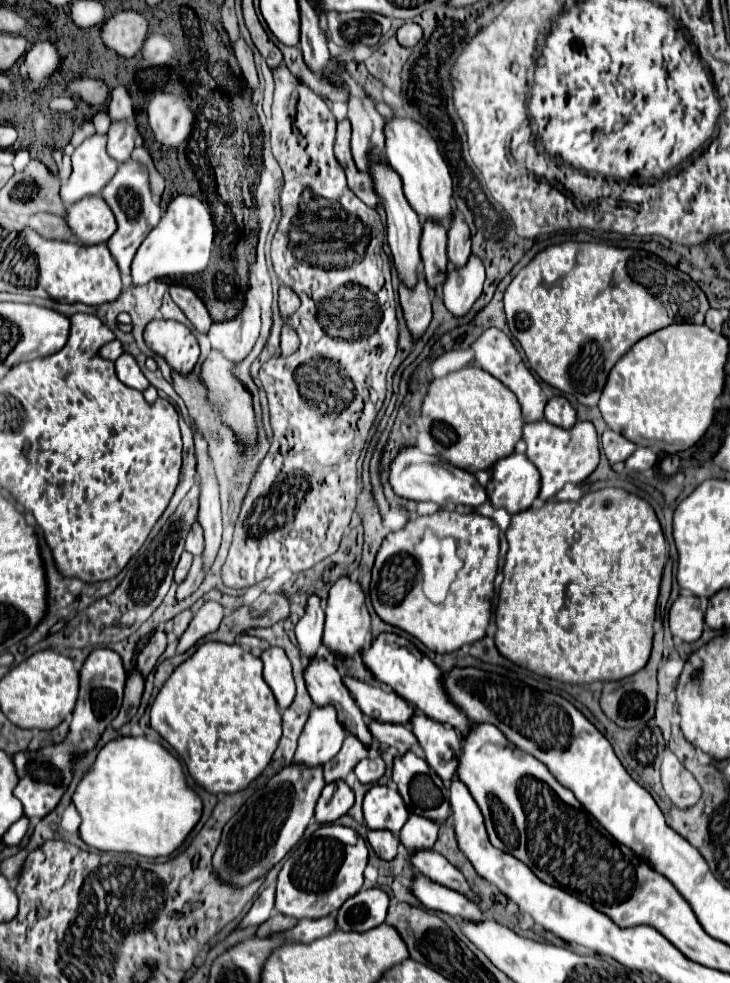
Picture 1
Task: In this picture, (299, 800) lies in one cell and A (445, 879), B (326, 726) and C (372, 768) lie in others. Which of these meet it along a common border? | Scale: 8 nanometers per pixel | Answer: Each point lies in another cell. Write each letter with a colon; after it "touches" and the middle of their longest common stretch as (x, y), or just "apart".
A: apart
B: touches (306, 764)
C: apart

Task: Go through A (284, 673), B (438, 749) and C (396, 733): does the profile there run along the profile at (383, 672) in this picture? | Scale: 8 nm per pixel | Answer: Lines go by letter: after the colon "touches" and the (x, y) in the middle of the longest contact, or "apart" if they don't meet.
A: apart
B: touches (438, 721)
C: apart

